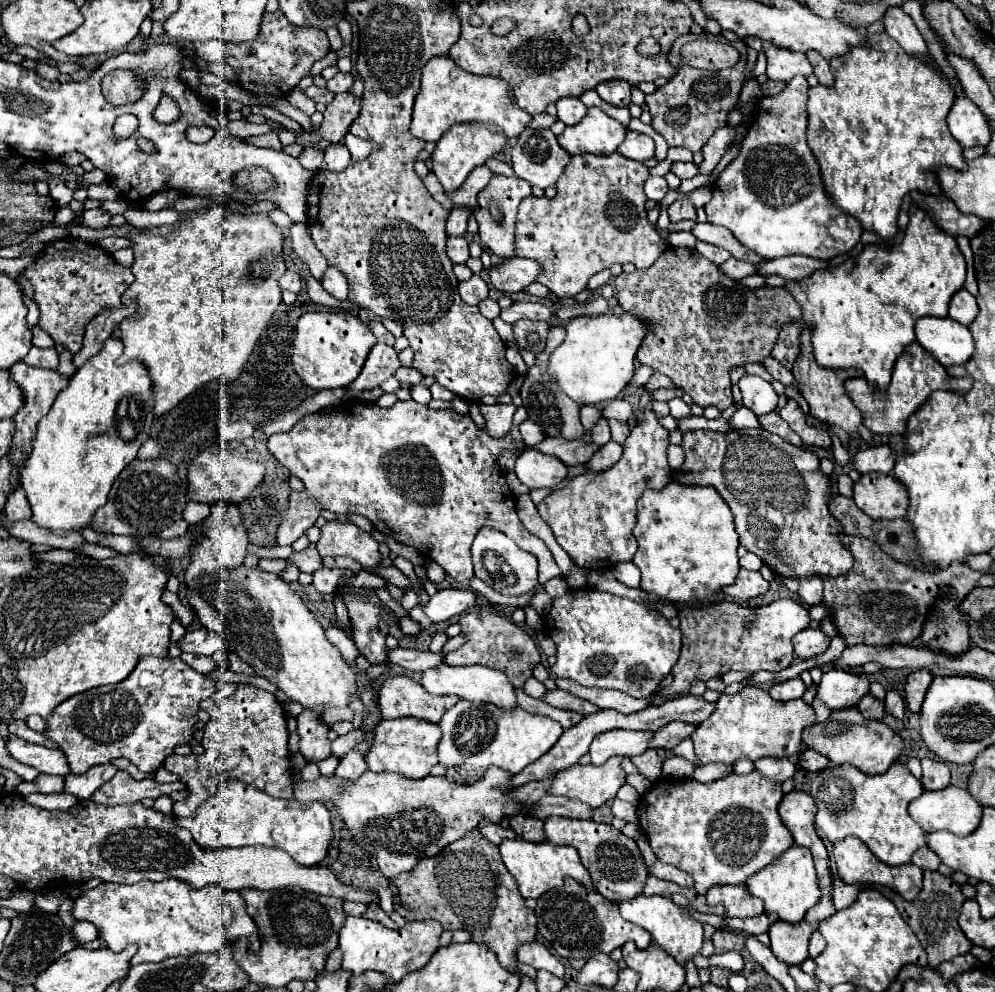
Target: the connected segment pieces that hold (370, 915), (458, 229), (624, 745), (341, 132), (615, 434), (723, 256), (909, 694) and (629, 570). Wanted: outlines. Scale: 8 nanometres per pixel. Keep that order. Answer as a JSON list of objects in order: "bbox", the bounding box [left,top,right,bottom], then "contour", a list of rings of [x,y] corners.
[{"bbox":[365,903,397,929],"contour":[[[371,903],[371,905],[369,905],[365,917],[367,917],[367,919],[375,919],[375,921],[379,921],[379,923],[383,923],[385,927],[391,927],[391,929],[397,927],[397,925],[389,919],[389,915],[387,915],[387,913],[377,905],[377,903]]]},{"bbox":[447,207,471,237],"contour":[[[455,207],[447,219],[447,237],[455,237],[455,235],[463,235],[467,229],[467,217],[471,215],[469,209],[463,207]]]},{"bbox":[589,729,651,765],"contour":[[[611,729],[599,733],[593,739],[589,755],[593,765],[603,765],[613,755],[633,757],[647,751],[647,743],[651,741],[651,731],[627,731],[627,729]]]},{"bbox":[317,93,361,141],"contour":[[[337,93],[335,99],[327,105],[325,119],[317,129],[319,137],[329,141],[341,141],[347,135],[349,125],[355,121],[359,111],[361,97],[355,97],[353,93]]]},{"bbox":[609,419,629,445],"contour":[[[609,419],[609,427],[611,427],[611,439],[623,445],[625,439],[627,439],[627,435],[629,435],[629,425],[621,423],[617,419]]]},{"bbox":[695,241,731,265],"contour":[[[697,241],[695,249],[697,249],[701,255],[705,255],[709,261],[717,263],[717,265],[725,263],[725,261],[731,257],[731,255],[729,255],[725,249],[721,249],[721,247],[715,247],[715,245],[709,245],[709,243],[703,243],[703,241]]]},{"bbox":[905,669,933,713],"contour":[[[927,669],[913,671],[913,673],[907,677],[905,701],[907,701],[909,711],[917,713],[917,711],[921,709],[921,703],[923,703],[923,699],[925,699],[925,693],[927,693],[931,681],[933,681],[933,675],[931,675]]]},{"bbox":[611,561,641,587],"contour":[[[627,561],[627,563],[615,563],[613,569],[611,569],[611,573],[623,585],[627,585],[627,587],[639,587],[641,575],[639,575],[639,569],[631,561]]]}]

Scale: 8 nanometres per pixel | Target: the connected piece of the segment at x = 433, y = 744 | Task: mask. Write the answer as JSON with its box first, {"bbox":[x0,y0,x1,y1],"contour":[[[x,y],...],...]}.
{"bbox":[365,719,441,779],"contour":[[[395,719],[381,721],[375,727],[373,745],[365,757],[371,771],[393,771],[409,779],[423,779],[437,765],[437,743],[441,739],[441,727],[437,723],[427,723],[423,719]]]}

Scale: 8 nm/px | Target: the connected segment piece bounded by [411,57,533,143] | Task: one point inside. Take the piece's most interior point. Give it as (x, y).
(448, 95)

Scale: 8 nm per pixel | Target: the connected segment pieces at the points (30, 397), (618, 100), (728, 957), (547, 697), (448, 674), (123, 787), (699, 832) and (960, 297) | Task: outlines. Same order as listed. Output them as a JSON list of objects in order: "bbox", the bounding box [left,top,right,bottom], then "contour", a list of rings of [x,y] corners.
[{"bbox":[11,363,67,463],"contour":[[[15,363],[11,367],[11,379],[23,389],[25,393],[25,407],[13,417],[15,421],[15,435],[13,435],[13,445],[11,445],[11,459],[15,459],[15,463],[19,463],[19,459],[29,459],[31,453],[31,441],[35,437],[35,429],[37,423],[49,413],[55,397],[59,395],[59,391],[63,387],[67,387],[67,377],[59,375],[57,371],[47,371],[47,369],[37,369],[37,367],[29,367],[25,363]]]},{"bbox":[595,81,631,107],"contour":[[[605,81],[599,83],[595,91],[603,101],[615,107],[627,107],[631,103],[631,85],[627,81]]]},{"bbox":[709,951,744,972],"contour":[[[730,951],[723,954],[714,954],[709,958],[711,967],[719,966],[733,972],[740,972],[744,967],[744,959],[739,952]]]},{"bbox":[543,689,599,715],"contour":[[[553,689],[553,691],[547,691],[543,695],[543,699],[547,705],[551,707],[557,707],[557,709],[569,709],[569,711],[577,711],[581,715],[591,715],[595,711],[599,711],[599,707],[595,707],[593,703],[587,703],[567,691],[561,691],[561,689]]]},{"bbox":[421,663,517,709],"contour":[[[443,663],[441,667],[423,671],[421,685],[431,695],[457,695],[459,699],[467,699],[467,701],[493,703],[493,705],[497,705],[501,709],[515,709],[517,707],[515,693],[513,693],[513,685],[509,683],[507,675],[503,675],[503,671],[489,669],[489,667],[481,667],[481,665],[451,667],[451,665],[445,665]]]},{"bbox":[91,771,187,805],"contour":[[[117,771],[113,779],[103,783],[93,795],[91,801],[103,805],[127,805],[143,799],[159,799],[161,795],[171,795],[173,791],[187,789],[183,783],[165,783],[159,785],[155,779],[147,777],[143,781],[135,781],[125,771]]]},{"bbox":[637,771,793,895],"contour":[[[753,771],[753,773],[747,773],[747,775],[735,775],[735,773],[731,773],[731,775],[721,777],[721,779],[717,779],[717,781],[711,781],[711,783],[699,783],[699,781],[695,781],[695,779],[671,779],[671,777],[663,777],[663,779],[659,779],[659,781],[641,797],[641,801],[639,801],[639,805],[637,805],[637,815],[639,815],[639,825],[641,825],[643,833],[647,835],[647,841],[649,841],[649,845],[651,845],[655,857],[657,857],[661,863],[669,863],[669,865],[673,865],[673,867],[677,867],[677,869],[689,873],[689,875],[693,877],[693,881],[695,881],[695,889],[697,889],[701,895],[705,895],[707,889],[713,887],[713,885],[741,885],[741,883],[745,883],[747,877],[751,877],[753,873],[761,871],[761,869],[767,867],[769,863],[773,863],[783,851],[787,851],[787,849],[793,845],[793,837],[791,837],[789,829],[785,827],[785,823],[781,821],[779,811],[777,811],[781,799],[783,799],[781,783],[777,783],[777,781],[773,781],[773,779],[765,777],[765,775],[761,775],[759,771]]]},{"bbox":[949,289,979,325],"contour":[[[961,289],[953,295],[951,303],[949,303],[949,317],[963,323],[963,325],[969,325],[979,313],[979,307],[977,307],[977,299],[967,291],[967,289]]]}]

